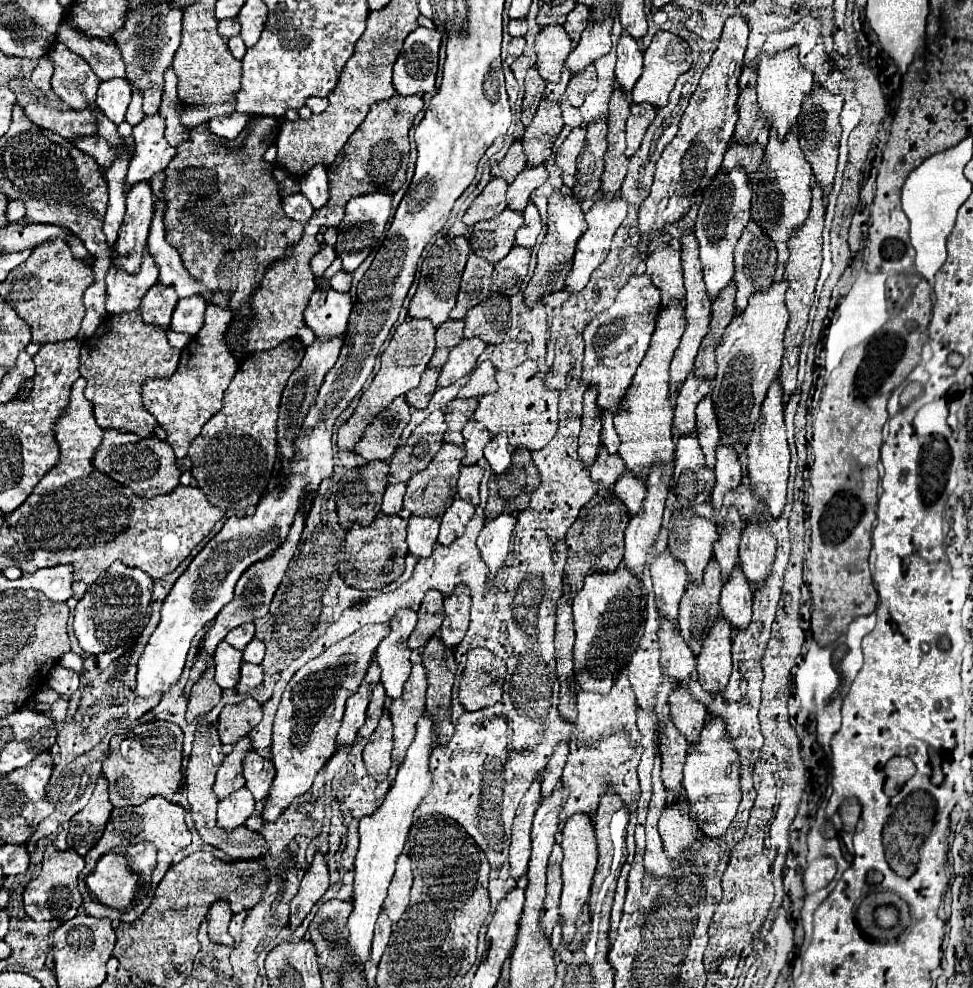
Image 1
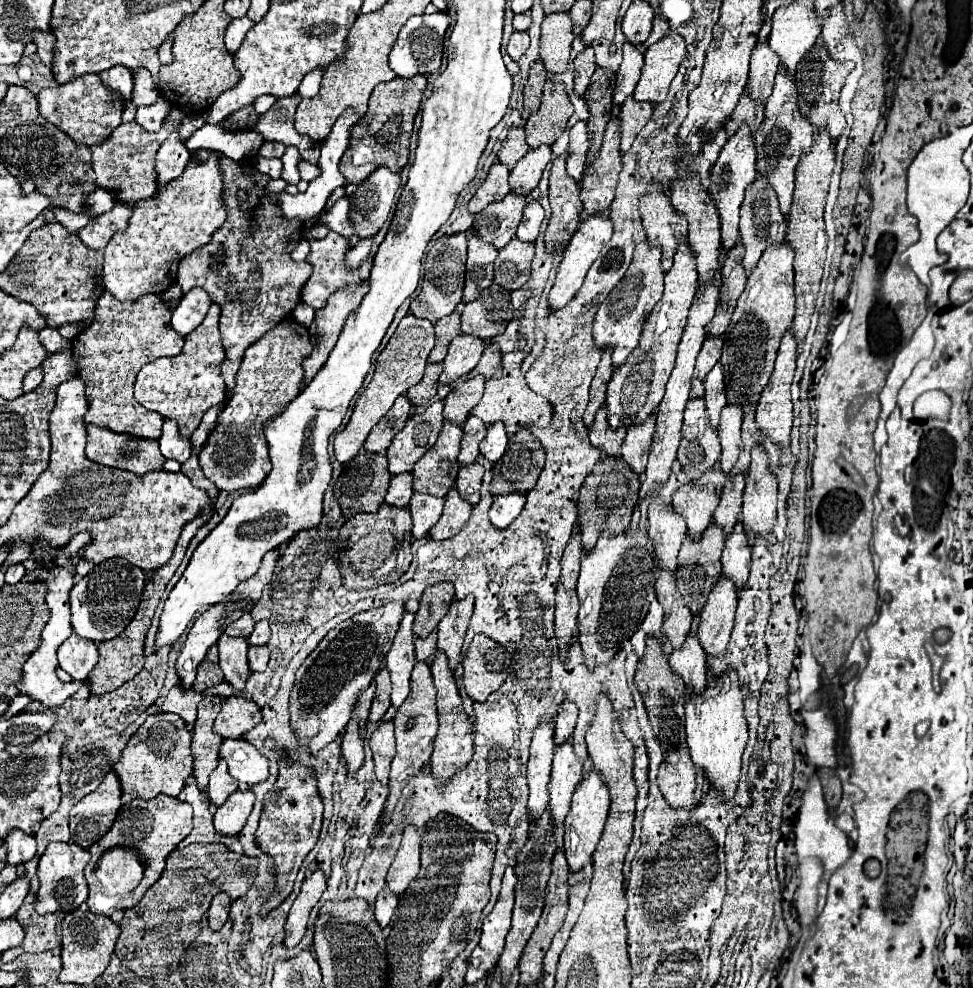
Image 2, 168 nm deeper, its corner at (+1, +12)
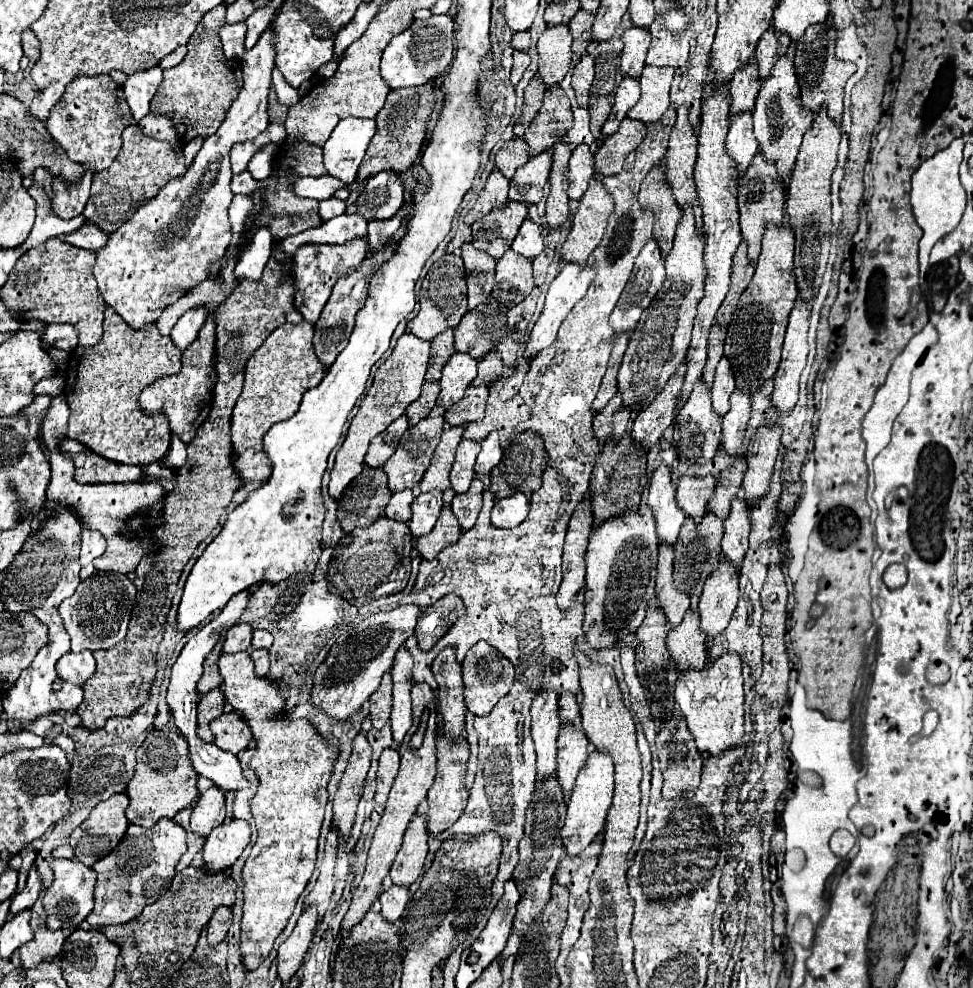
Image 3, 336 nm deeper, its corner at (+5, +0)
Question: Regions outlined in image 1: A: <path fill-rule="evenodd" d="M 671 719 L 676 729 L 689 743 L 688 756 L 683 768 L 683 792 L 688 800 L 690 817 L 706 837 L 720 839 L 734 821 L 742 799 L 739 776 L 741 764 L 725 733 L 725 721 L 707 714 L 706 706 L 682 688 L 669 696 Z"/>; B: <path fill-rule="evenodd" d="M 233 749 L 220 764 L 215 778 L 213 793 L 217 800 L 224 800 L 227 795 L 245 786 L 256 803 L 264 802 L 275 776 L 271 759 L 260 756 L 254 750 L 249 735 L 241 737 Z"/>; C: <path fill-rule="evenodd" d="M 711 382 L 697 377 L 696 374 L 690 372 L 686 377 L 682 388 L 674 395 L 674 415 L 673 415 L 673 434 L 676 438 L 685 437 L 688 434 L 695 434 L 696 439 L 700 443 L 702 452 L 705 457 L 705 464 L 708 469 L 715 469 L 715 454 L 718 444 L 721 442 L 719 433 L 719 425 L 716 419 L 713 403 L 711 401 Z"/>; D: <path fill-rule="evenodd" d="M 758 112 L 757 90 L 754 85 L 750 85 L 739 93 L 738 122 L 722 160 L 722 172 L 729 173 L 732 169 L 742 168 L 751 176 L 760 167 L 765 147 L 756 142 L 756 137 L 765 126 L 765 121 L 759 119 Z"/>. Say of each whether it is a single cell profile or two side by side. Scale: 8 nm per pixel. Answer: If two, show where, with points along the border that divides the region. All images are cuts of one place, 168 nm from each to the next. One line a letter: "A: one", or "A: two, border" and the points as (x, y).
A: two, border (708, 715), (700, 730), (698, 740), (689, 746)
B: two, border (253, 750), (250, 750), (241, 761), (240, 772), (243, 775), (245, 785)
C: two, border (708, 394), (696, 405), (694, 411), (694, 432)
D: two, border (731, 142), (738, 141), (748, 145), (755, 142)

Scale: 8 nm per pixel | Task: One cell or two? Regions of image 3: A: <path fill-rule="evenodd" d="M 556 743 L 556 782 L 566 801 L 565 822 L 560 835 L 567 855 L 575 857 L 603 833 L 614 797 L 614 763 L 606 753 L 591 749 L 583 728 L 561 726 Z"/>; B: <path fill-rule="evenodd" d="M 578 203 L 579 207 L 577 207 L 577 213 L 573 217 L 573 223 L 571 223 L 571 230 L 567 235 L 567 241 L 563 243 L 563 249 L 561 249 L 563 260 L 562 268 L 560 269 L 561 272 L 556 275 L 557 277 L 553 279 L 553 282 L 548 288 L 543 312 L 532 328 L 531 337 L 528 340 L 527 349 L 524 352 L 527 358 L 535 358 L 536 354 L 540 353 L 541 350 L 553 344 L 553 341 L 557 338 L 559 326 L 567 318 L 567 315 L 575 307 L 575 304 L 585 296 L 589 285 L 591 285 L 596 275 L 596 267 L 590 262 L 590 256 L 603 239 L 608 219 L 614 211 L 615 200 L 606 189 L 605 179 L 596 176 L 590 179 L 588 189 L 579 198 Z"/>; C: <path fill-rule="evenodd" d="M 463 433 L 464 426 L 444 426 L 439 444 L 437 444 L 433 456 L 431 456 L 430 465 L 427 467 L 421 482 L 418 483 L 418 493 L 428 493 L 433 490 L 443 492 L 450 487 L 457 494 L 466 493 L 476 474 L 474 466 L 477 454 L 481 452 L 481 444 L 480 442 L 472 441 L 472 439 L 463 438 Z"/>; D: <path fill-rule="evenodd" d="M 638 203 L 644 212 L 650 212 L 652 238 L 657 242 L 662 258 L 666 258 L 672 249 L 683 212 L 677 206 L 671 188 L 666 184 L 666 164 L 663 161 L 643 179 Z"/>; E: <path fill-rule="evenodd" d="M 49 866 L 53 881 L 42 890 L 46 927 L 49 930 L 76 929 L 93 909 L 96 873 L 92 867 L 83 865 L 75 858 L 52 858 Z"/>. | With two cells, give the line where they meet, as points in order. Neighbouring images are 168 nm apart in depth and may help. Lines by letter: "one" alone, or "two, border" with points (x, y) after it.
A: two, border (591, 749), (585, 763), (578, 771), (567, 802)
B: two, border (563, 262), (573, 260), (582, 265), (590, 262)
C: two, border (462, 437), (456, 446), (454, 460), (449, 471), (451, 486)
D: one
E: one

